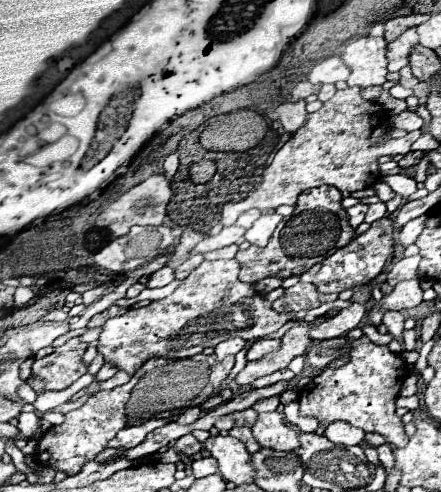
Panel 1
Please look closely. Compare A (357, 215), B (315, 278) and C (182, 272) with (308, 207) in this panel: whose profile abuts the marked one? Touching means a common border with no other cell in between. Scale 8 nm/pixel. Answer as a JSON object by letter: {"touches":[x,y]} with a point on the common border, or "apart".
{"A":{"touches":[349,219]},"B":{"touches":[328,256]},"C":"apart"}

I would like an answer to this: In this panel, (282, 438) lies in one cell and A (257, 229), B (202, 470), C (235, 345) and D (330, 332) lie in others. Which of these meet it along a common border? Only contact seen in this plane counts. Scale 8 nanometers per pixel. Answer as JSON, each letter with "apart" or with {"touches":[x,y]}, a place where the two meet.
{"A":"apart","B":"apart","C":"apart","D":"apart"}

